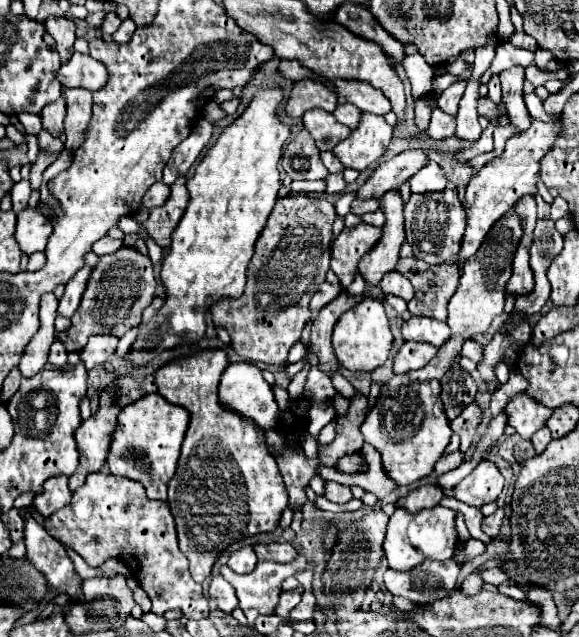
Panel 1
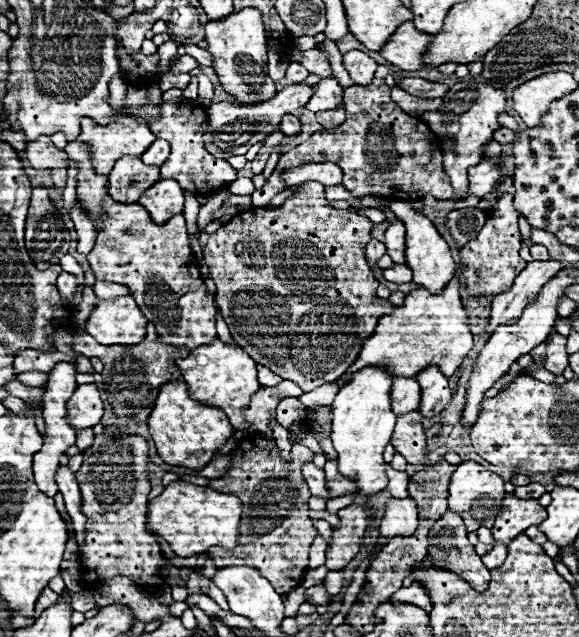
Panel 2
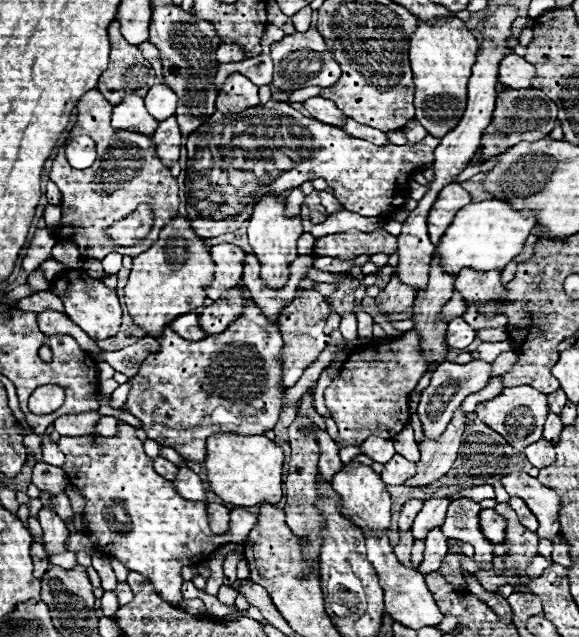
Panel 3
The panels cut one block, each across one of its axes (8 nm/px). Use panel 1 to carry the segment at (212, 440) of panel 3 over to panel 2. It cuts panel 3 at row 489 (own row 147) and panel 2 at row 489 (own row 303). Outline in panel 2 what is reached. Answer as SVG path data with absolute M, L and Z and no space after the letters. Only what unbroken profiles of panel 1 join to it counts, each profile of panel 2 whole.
M182 480L168 484L164 492L148 504L148 532L160 534L182 558L206 552L210 546L222 546L226 550L236 548L240 518L242 504L236 494L216 492L208 486L196 486Z

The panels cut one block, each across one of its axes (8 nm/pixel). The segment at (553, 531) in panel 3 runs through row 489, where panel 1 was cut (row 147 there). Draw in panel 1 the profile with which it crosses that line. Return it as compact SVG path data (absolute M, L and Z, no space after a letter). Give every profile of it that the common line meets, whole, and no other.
M532 120L530 128L514 134L506 142L506 150L490 160L466 186L466 198L464 198L464 212L466 212L466 232L460 244L460 254L456 260L446 262L446 264L456 264L462 266L464 260L472 258L492 224L504 216L522 196L526 194L538 194L536 190L536 174L540 170L540 158L552 148L554 138L560 134L560 122L556 120L552 126L544 124L542 120Z

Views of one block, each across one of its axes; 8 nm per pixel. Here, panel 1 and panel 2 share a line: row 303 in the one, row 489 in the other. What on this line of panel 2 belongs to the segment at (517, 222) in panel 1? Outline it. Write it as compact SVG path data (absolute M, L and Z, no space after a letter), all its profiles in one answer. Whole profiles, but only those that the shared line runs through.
M474 460L462 462L452 476L450 490L448 490L448 506L450 510L458 512L464 518L468 532L478 530L480 526L492 528L496 516L500 514L502 498L504 498L504 480Z

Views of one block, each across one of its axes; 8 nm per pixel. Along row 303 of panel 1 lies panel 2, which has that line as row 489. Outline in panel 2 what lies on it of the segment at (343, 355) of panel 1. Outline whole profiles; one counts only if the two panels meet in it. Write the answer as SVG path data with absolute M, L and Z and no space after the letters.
M366 366L352 374L332 402L332 444L338 452L340 474L358 482L360 496L372 496L386 488L382 452L394 432L396 416L390 408L390 386L394 376L382 366Z

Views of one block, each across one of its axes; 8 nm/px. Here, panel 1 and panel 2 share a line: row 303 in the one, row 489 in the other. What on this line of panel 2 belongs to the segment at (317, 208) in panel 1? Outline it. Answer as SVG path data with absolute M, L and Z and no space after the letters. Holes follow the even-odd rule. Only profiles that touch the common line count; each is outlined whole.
M258 434L258 442L238 442L230 452L230 468L222 478L208 478L210 488L220 492L238 494L244 506L240 520L240 548L208 550L214 558L216 568L230 564L250 564L260 570L264 578L272 582L276 592L288 594L302 582L308 570L308 550L318 536L312 518L308 516L310 488L304 484L302 466L312 462L314 454L302 446L294 444L290 460L280 456L274 440ZM244 560L248 562L244 562Z

